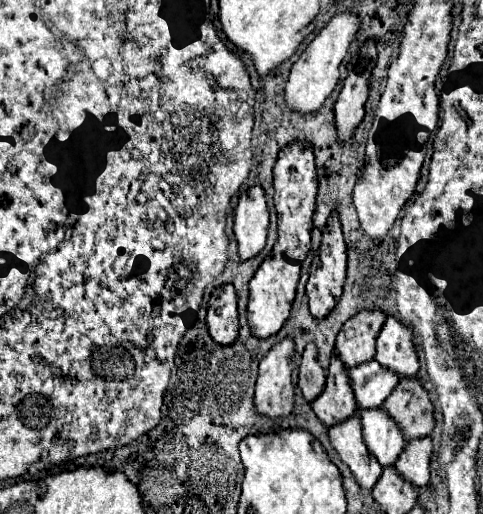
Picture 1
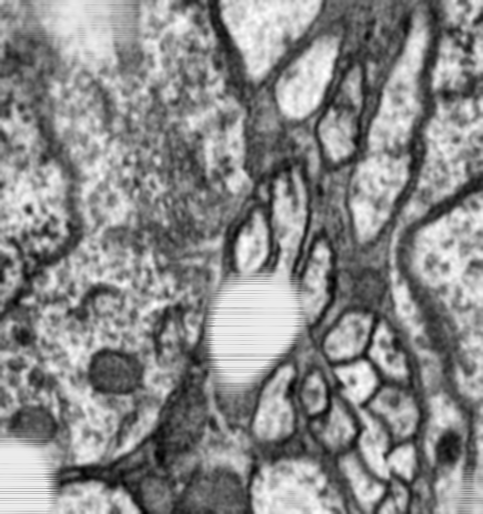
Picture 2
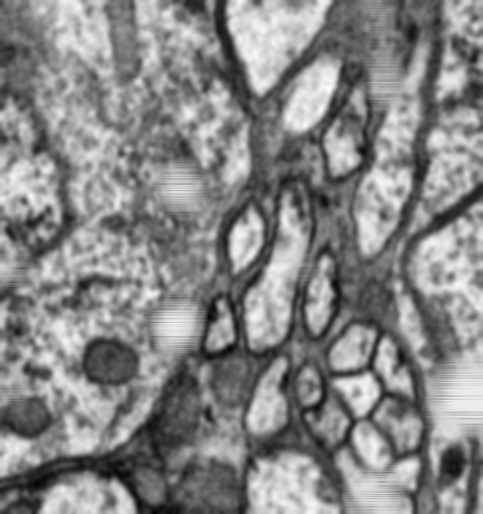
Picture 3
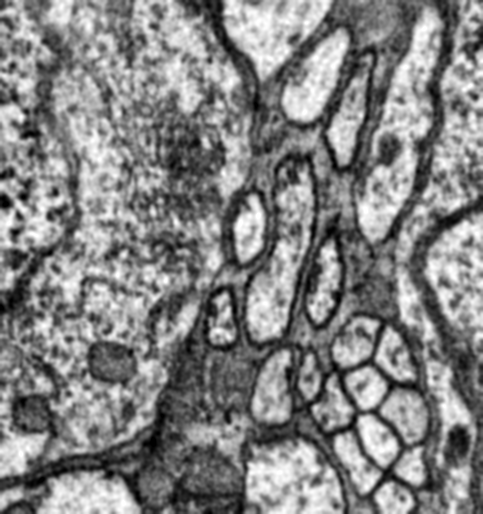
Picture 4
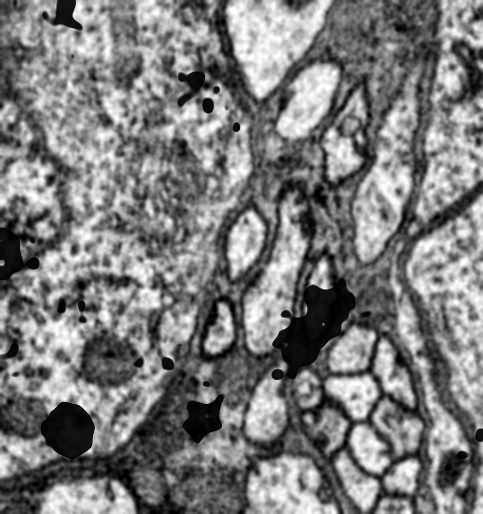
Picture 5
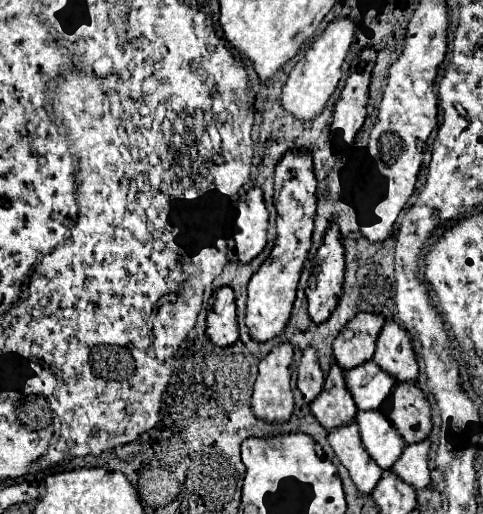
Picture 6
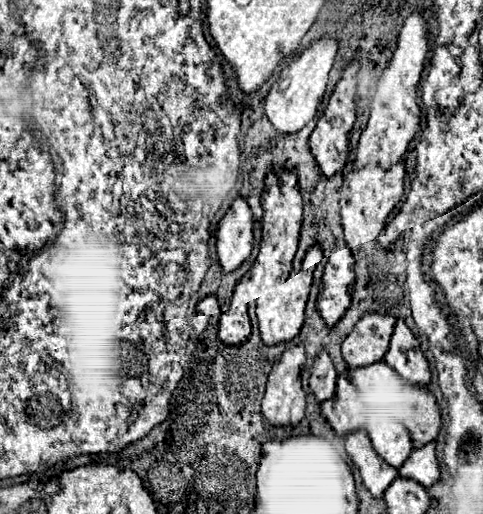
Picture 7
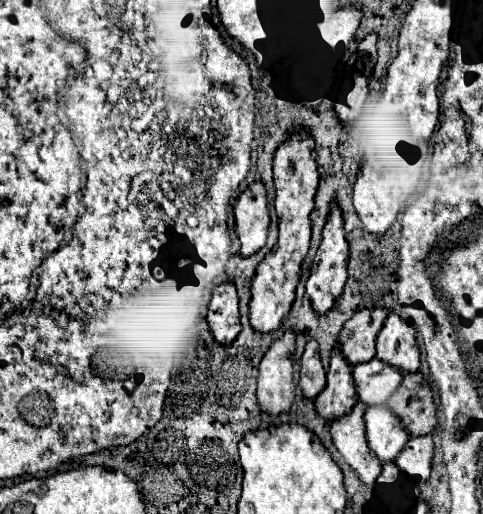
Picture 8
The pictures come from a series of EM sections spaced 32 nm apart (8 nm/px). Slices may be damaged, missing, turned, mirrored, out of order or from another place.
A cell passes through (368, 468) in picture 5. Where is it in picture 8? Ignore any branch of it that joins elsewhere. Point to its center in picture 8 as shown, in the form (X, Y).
(385, 434)

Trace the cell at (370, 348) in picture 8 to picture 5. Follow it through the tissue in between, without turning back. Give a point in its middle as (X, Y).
(353, 354)

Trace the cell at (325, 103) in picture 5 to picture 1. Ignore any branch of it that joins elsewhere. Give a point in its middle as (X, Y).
(313, 78)

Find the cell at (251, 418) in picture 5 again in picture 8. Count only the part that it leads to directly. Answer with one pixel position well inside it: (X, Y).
(275, 381)

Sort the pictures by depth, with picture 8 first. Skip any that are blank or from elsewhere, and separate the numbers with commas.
8, 1, 6, 4, 7, 2, 3, 5

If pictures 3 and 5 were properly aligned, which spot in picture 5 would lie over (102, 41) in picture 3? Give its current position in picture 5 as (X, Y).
(102, 41)

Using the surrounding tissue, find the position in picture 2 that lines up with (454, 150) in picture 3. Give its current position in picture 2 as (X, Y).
(449, 140)

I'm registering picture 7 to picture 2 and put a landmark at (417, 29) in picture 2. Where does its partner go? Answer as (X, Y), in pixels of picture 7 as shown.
(409, 43)

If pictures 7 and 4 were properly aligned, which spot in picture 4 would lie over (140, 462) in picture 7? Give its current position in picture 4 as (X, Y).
(127, 466)

